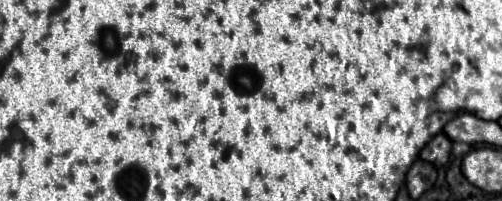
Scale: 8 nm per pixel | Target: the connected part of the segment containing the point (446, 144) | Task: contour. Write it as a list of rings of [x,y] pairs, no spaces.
[[[436,135],[420,153],[420,157],[424,161],[430,161],[434,163],[436,167],[442,167],[446,161],[448,161],[448,155],[450,155],[450,149],[452,149],[452,143],[448,137],[444,135]]]

